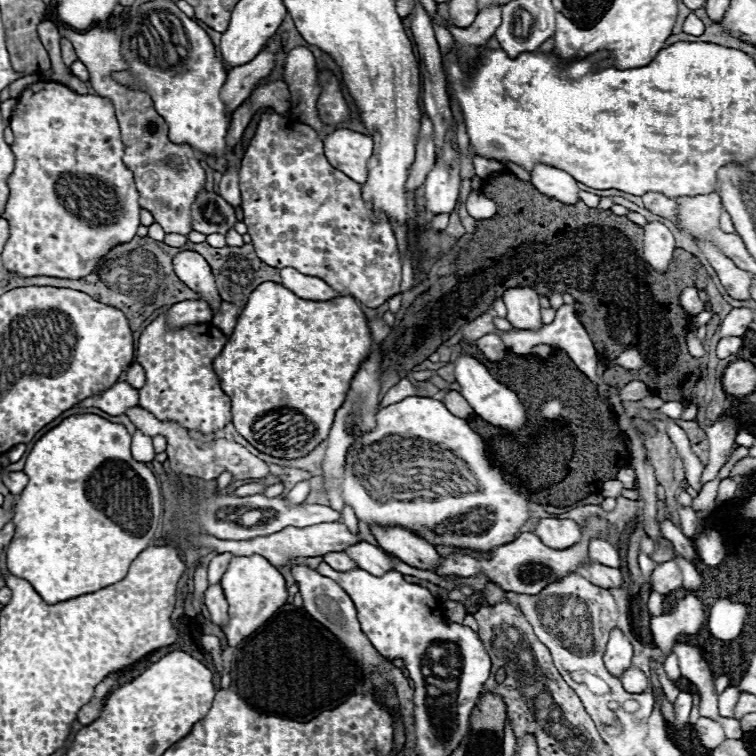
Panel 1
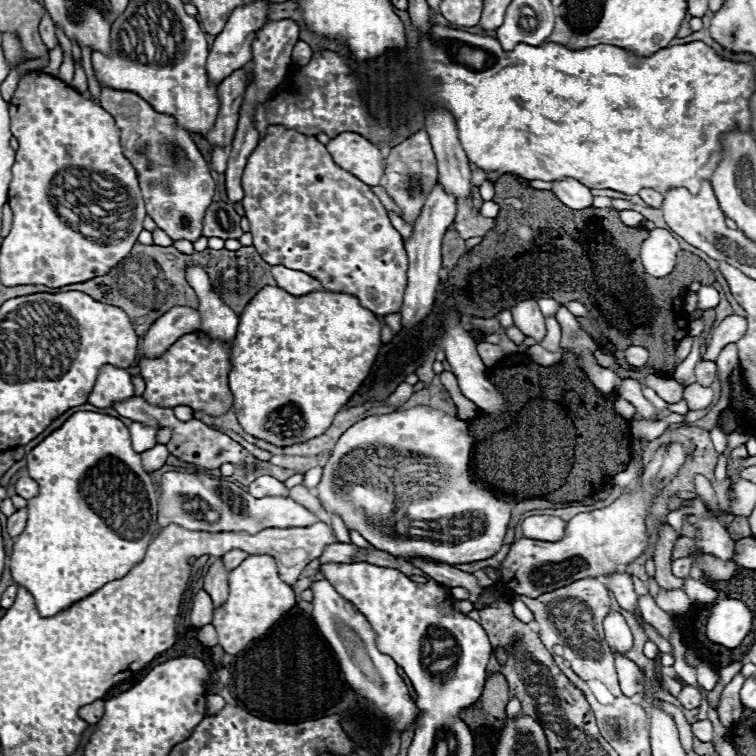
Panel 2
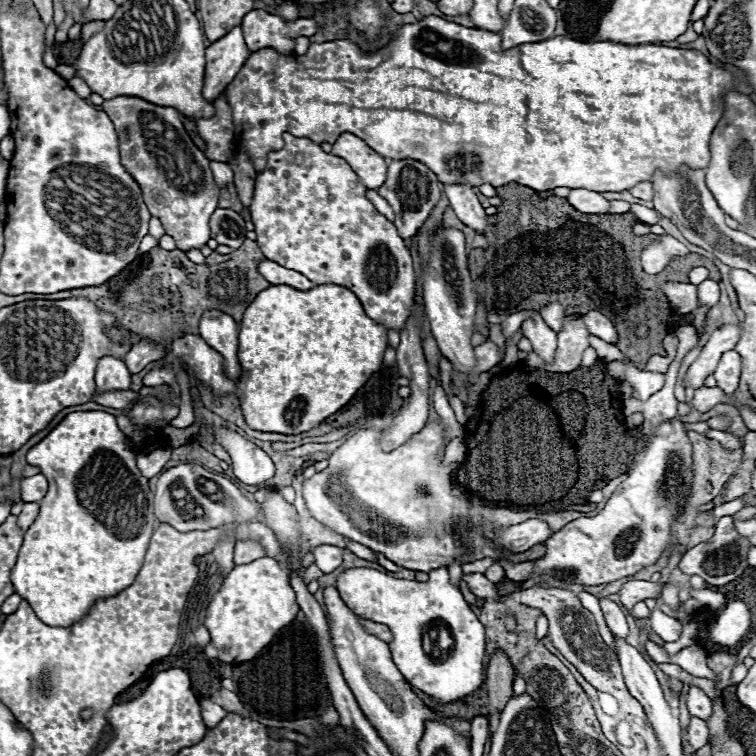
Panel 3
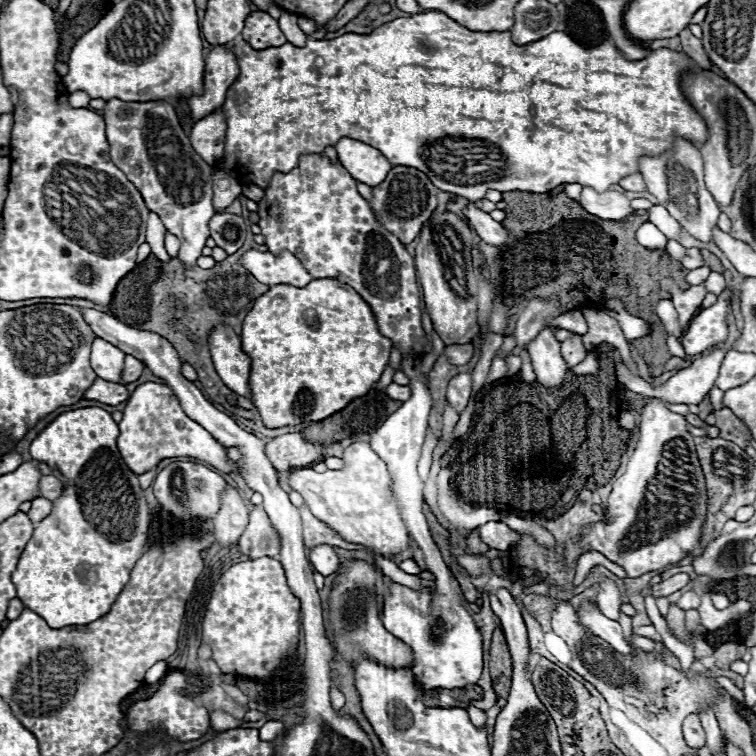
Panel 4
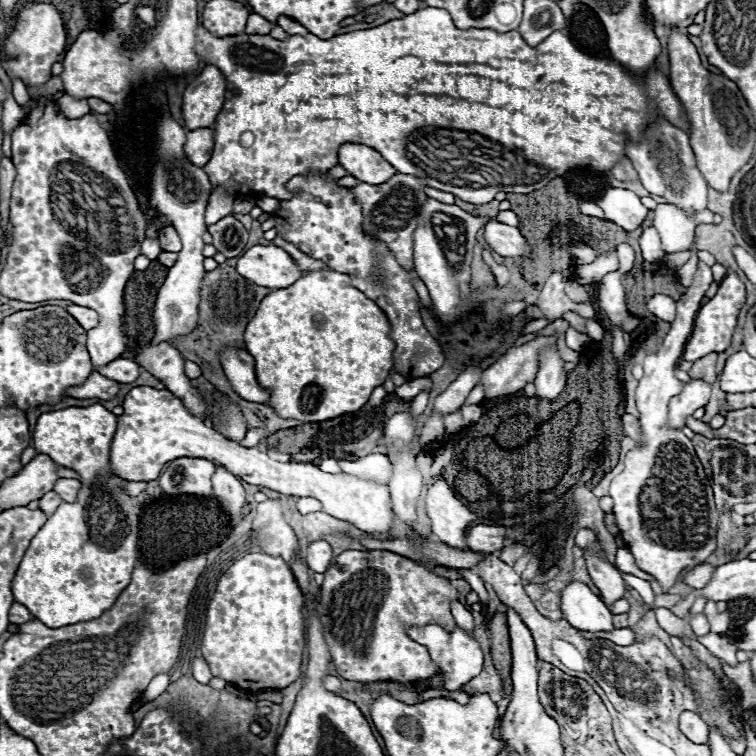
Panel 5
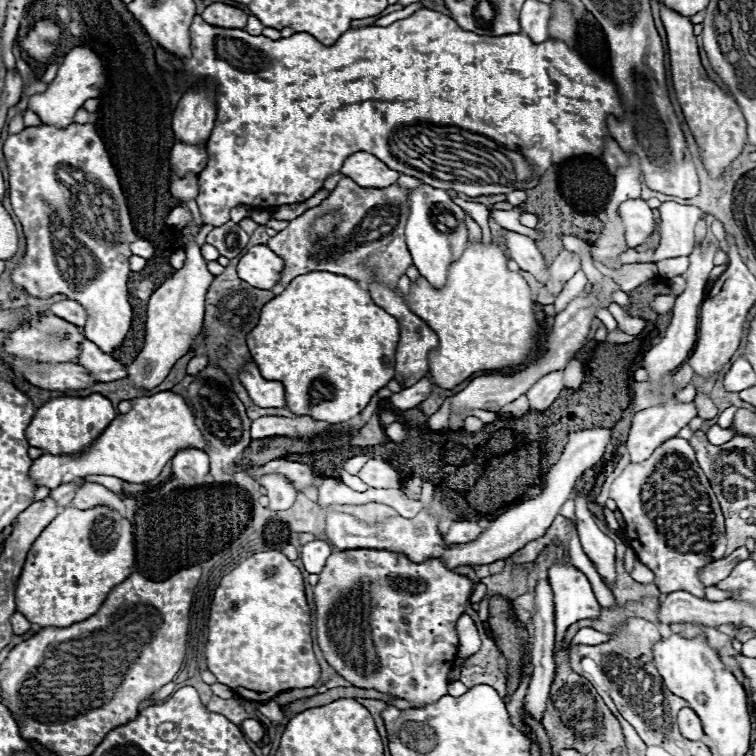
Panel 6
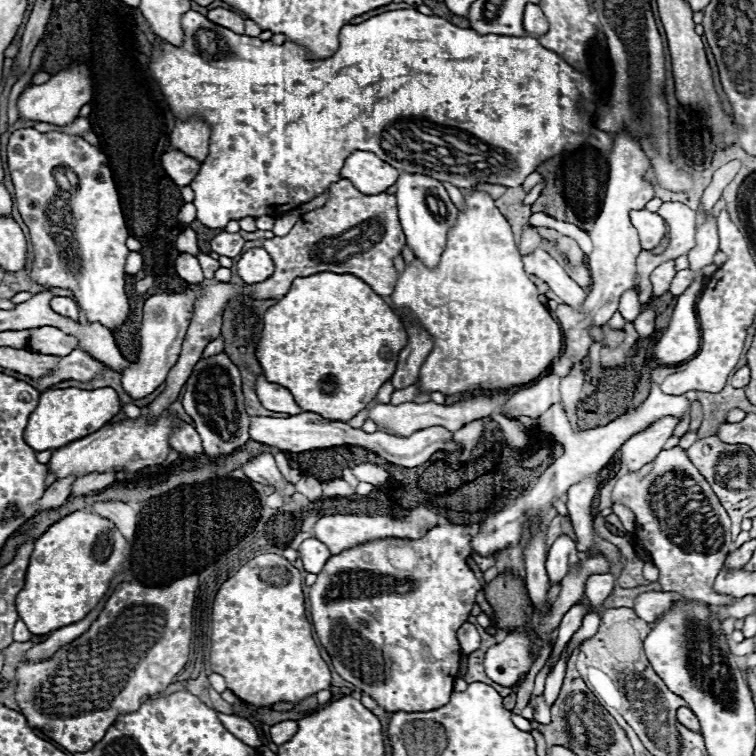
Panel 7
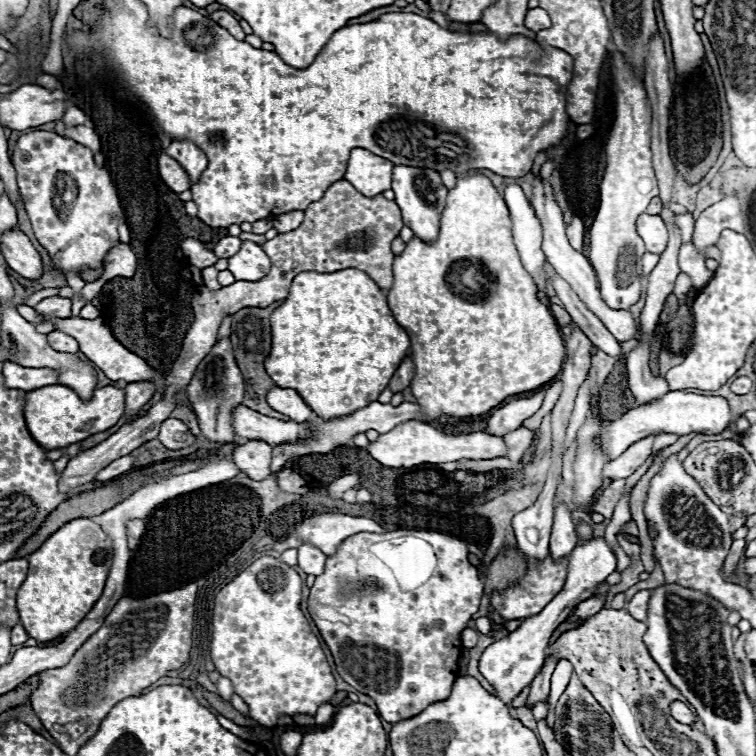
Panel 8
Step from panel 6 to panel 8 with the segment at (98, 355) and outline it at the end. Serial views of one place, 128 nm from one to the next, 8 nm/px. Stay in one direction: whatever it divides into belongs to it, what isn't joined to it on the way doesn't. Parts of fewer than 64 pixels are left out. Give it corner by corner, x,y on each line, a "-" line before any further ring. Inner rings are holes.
4,362
2,374
4,374
4,386
12,386
26,392
58,382
58,374
48,368
24,368
14,362

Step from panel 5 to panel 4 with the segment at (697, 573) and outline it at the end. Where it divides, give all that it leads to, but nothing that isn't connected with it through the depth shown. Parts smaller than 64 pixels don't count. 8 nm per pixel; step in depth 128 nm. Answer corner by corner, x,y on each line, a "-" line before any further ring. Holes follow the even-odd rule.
676,574
676,576
668,578
668,580
664,580
664,582
656,584
654,588
646,588
642,594
644,594
644,596
648,596
648,594
652,592
654,596
668,596
668,594
672,594
672,592
676,592
676,590
684,588
688,582
690,582
690,576
688,576
688,574

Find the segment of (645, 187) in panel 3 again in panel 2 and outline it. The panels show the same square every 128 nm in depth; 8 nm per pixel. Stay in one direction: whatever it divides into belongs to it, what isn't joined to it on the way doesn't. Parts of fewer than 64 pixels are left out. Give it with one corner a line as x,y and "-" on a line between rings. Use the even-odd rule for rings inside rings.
640,190
638,196
640,196
648,206
652,206
652,208
660,208
660,206
662,206
662,194
656,192
656,190

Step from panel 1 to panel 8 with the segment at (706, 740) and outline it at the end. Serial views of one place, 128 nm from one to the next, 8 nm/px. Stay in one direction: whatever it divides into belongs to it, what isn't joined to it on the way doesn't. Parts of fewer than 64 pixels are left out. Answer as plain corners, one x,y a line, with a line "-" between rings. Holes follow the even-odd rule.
672,702
670,704
670,714
674,720
678,720
680,724
692,724
696,720
696,716
688,710
688,706
684,702

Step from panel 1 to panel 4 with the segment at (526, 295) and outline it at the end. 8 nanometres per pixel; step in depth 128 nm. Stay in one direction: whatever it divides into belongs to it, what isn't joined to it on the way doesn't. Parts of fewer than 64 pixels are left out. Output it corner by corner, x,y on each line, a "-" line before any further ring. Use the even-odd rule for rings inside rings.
544,328
528,346
528,354
532,358
532,366
536,372
536,380
546,388
556,388
562,384
568,366
560,354
560,342
554,334

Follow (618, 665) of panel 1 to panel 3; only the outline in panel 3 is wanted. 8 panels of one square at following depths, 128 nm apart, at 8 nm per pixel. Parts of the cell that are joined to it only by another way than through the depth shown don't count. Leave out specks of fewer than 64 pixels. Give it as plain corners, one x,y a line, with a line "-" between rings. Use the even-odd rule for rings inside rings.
602,598
600,600
600,606
602,606
602,612
604,612
604,618
606,618
606,624
608,628
612,630
614,636
620,636
620,638
626,638
628,634
628,624
626,624
626,616
624,612
620,610
620,606
608,598

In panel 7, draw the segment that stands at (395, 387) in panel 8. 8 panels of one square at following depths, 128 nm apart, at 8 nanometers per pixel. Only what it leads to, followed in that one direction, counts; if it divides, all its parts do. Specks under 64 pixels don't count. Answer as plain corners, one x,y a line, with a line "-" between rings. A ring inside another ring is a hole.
404,318
404,326
408,332
408,344
402,348
400,358
398,358
398,368
390,380
396,390
408,388
418,382
418,370
424,358
432,350
432,338
428,332
424,332
416,324
410,324
406,318

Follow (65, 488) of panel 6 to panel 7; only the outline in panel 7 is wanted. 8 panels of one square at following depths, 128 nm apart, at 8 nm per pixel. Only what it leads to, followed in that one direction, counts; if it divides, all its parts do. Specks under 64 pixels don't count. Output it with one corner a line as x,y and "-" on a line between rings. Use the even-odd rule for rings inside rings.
116,472
86,474
72,484
72,496
86,496
86,494
92,494
92,492
100,492
100,490
108,488
110,484
114,484
114,480
116,480

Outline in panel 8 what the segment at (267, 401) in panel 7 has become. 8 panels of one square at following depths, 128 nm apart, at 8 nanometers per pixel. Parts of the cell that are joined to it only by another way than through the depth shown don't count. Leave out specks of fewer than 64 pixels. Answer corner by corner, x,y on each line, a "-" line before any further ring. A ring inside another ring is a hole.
274,386
268,392
268,404
276,412
282,412
282,414
290,416
290,420
294,420
294,422
306,422
306,420
310,420
314,416
312,408
298,396
296,390

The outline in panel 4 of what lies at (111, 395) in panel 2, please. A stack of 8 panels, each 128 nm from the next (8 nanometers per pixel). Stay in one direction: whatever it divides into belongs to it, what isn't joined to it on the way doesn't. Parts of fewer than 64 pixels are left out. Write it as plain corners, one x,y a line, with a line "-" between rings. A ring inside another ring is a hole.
96,338
92,342
92,368
98,374
98,378
108,380
108,382
122,382
122,366
124,366
124,352
110,342
104,342
102,338

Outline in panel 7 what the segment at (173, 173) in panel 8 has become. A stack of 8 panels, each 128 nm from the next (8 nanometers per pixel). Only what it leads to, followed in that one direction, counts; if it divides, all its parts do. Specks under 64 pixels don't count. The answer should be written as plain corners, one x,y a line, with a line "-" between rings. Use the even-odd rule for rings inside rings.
178,150
166,152
166,154
162,156
162,166
164,166
166,174
168,174
180,188
188,186
188,184
192,182
192,178
194,178
194,176
198,174
198,170
200,170
200,164
198,164
194,158
186,156
186,154
178,152

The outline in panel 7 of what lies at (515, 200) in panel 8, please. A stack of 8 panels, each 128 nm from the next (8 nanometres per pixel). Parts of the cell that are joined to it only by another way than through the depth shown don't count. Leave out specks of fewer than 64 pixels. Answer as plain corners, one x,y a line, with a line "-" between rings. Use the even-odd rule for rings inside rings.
526,224
522,230
522,238
520,238
520,252
532,254
532,250
536,250
540,244
542,244
542,238
540,238
538,230
534,226

